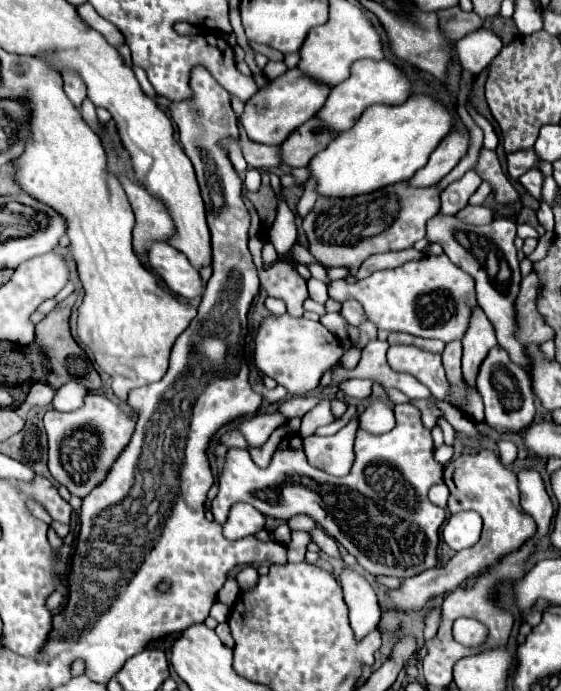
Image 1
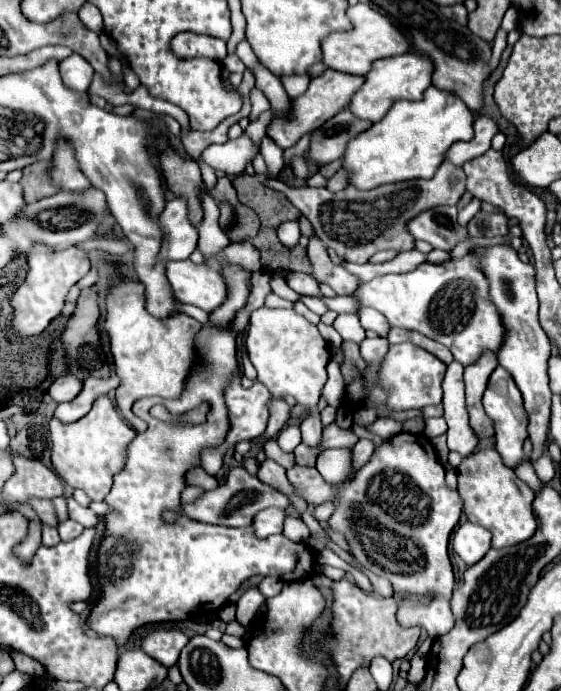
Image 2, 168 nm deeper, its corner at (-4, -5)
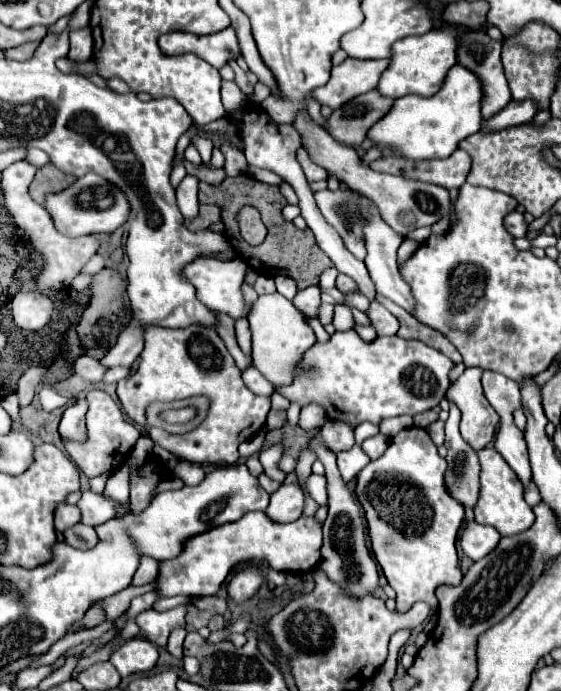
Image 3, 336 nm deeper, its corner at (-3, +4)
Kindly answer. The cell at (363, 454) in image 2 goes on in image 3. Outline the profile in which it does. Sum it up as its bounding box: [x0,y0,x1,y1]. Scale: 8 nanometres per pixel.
[337,446,371,482]

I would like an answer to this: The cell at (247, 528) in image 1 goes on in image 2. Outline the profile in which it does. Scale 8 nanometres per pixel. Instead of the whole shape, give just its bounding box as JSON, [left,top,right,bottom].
[254,509,288,539]

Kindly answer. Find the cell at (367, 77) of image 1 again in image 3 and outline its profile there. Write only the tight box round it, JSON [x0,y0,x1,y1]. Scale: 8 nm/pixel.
[377,28,457,100]

